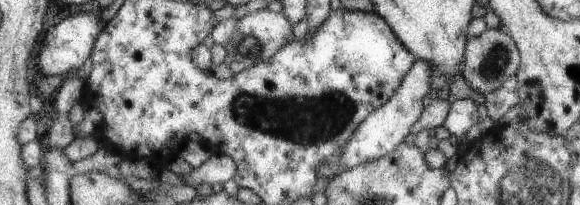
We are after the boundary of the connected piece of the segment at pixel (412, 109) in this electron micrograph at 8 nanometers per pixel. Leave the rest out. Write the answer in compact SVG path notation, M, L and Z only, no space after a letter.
M423 60L413 62L408 73L404 75L403 81L397 86L395 92L392 93L392 97L384 105L373 110L360 123L360 126L357 126L357 129L353 130L353 134L349 136L349 141L339 148L339 152L337 152L339 156L337 157L341 166L349 169L363 162L376 160L377 158L381 158L381 156L385 156L397 144L403 142L403 138L409 134L411 124L421 114L421 100L429 92L429 78L431 78L431 74L433 74L433 70L429 68L428 63L423 62Z

